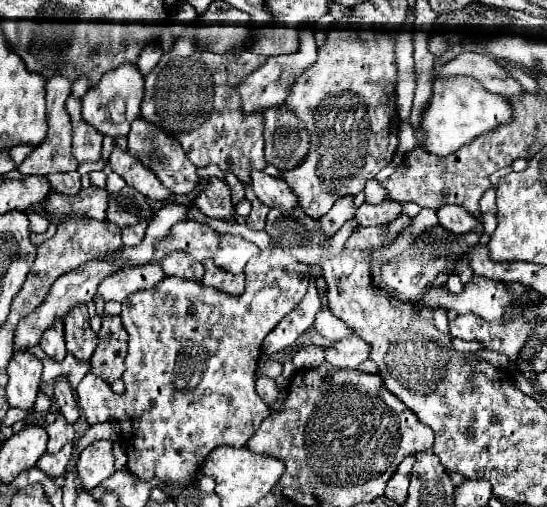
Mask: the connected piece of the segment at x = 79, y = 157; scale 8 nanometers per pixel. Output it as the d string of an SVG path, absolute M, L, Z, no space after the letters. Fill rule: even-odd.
M73 94L67 98L67 110L73 124L73 156L79 164L83 162L97 162L101 158L101 142L103 134L97 134L93 126L89 126L81 118L81 98Z

